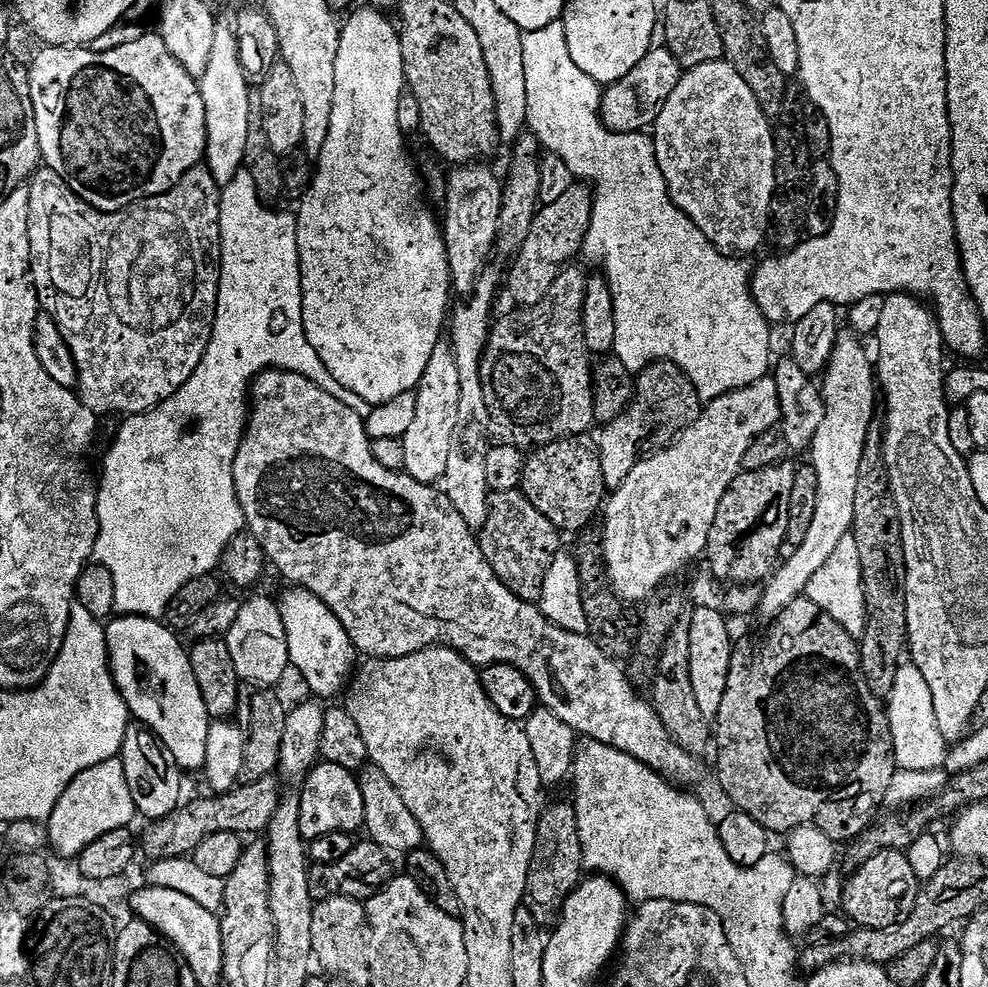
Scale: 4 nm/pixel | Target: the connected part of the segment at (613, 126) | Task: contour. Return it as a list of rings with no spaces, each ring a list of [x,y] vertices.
[[[654,46],[646,58],[642,58],[642,62],[638,62],[638,66],[626,74],[626,78],[603,89],[600,99],[600,118],[603,124],[611,132],[647,133],[655,125],[658,114],[662,114],[662,106],[666,106],[670,94],[674,94],[674,86],[678,86],[681,75],[678,58],[670,54],[668,47]]]

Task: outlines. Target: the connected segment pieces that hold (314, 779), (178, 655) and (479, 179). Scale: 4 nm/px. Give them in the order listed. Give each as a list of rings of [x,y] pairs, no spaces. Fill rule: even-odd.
[[[317,763],[304,780],[301,790],[301,834],[305,841],[322,838],[322,834],[356,831],[365,827],[364,804],[357,773],[346,770],[337,764]]]
[[[120,614],[107,621],[106,629],[112,676],[129,713],[135,719],[137,716],[140,719],[139,723],[164,743],[166,750],[174,754],[174,762],[178,762],[181,770],[185,773],[196,771],[199,773],[208,760],[210,717],[198,682],[195,680],[195,672],[191,668],[189,649],[180,645],[179,638],[172,633],[175,631],[167,623],[156,618]]]
[[[484,162],[456,166],[448,176],[448,185],[444,188],[444,216],[442,212],[442,235],[447,246],[447,260],[450,262],[453,291],[461,297],[469,297],[479,277],[487,267],[487,260],[498,242],[500,211],[504,197],[504,185],[501,177],[496,177]]]

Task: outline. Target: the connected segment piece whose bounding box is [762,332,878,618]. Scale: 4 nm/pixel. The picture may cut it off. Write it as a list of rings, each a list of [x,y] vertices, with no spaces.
[[[841,333],[836,340],[828,367],[822,376],[822,391],[824,393],[823,420],[810,445],[812,461],[810,466],[816,476],[815,512],[812,515],[810,529],[802,546],[796,548],[794,555],[787,557],[769,577],[762,590],[762,612],[768,618],[775,617],[790,602],[807,591],[810,578],[814,576],[829,561],[830,555],[842,538],[851,533],[854,520],[855,491],[858,490],[859,463],[864,457],[868,440],[868,431],[872,427],[874,412],[878,410],[878,384],[875,379],[875,367],[861,339],[851,333]]]

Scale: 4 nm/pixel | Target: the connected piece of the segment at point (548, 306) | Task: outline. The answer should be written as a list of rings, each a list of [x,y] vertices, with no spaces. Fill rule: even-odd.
[[[569,266],[560,273],[559,278],[550,286],[550,294],[538,306],[521,311],[520,320],[516,316],[504,316],[495,321],[494,331],[488,337],[488,344],[484,348],[484,356],[481,358],[481,381],[485,388],[485,398],[489,410],[489,439],[499,446],[515,446],[521,450],[530,450],[544,447],[556,440],[571,439],[579,437],[579,432],[587,430],[594,424],[594,402],[592,401],[592,369],[594,367],[593,357],[590,355],[583,336],[583,302],[586,301],[586,288],[589,277],[583,270]]]

